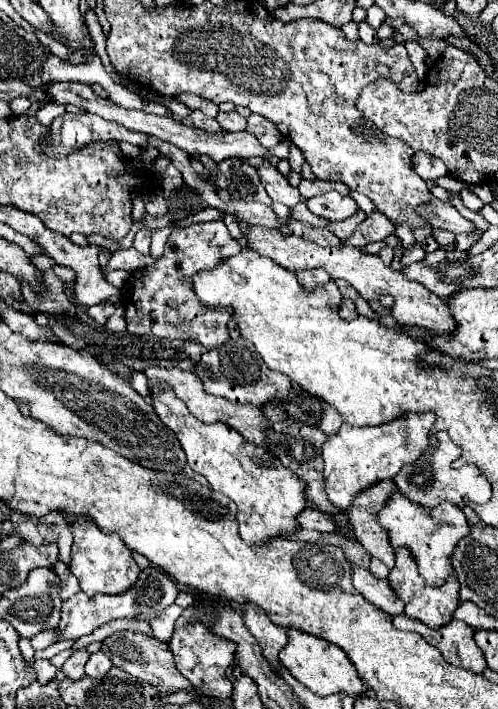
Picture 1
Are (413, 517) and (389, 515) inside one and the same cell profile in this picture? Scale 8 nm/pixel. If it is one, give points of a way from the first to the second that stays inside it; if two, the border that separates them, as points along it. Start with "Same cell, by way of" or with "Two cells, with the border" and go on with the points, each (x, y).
Same cell, by way of (401, 511)

